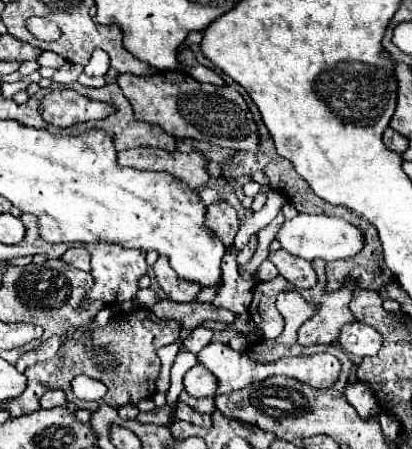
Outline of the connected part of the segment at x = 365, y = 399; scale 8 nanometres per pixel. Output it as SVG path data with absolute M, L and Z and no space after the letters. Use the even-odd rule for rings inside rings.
M362 382L356 384L348 384L344 388L346 400L356 408L356 412L360 414L360 418L374 418L376 414L380 414L380 404L376 402L372 390L368 390L368 386L364 386Z

